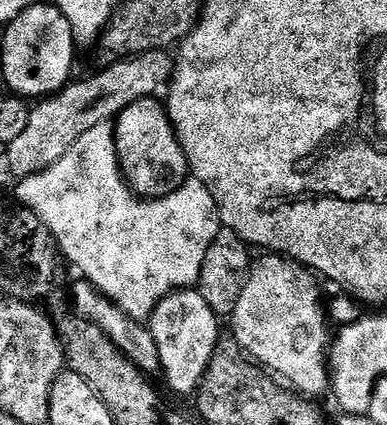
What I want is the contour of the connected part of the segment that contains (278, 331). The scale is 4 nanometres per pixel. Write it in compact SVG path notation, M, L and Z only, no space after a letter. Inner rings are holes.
M264 255L257 265L255 262L249 268L238 307L234 307L230 315L230 333L241 350L265 370L275 374L281 382L287 383L295 392L308 399L320 399L316 397L322 396L324 392L327 394L330 389L330 317L326 312L326 301L320 298L319 283L321 284L313 270L296 261L279 255Z

